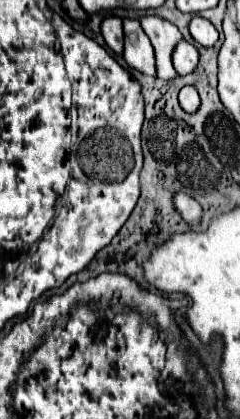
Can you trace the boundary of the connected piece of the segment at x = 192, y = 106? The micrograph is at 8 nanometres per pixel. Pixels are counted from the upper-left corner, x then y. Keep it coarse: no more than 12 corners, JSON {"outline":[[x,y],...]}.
{"outline":[[193,85],[179,91],[179,103],[187,113],[199,107],[199,93]]}

